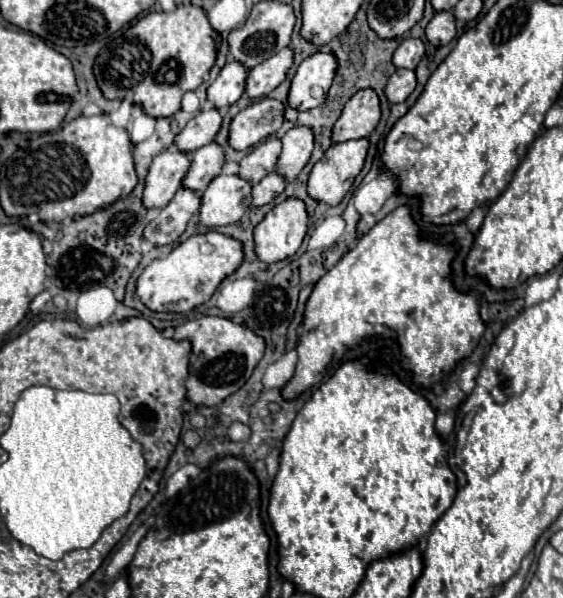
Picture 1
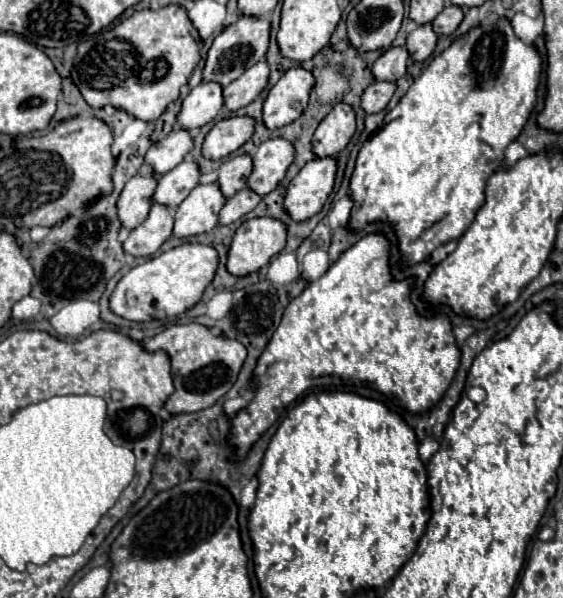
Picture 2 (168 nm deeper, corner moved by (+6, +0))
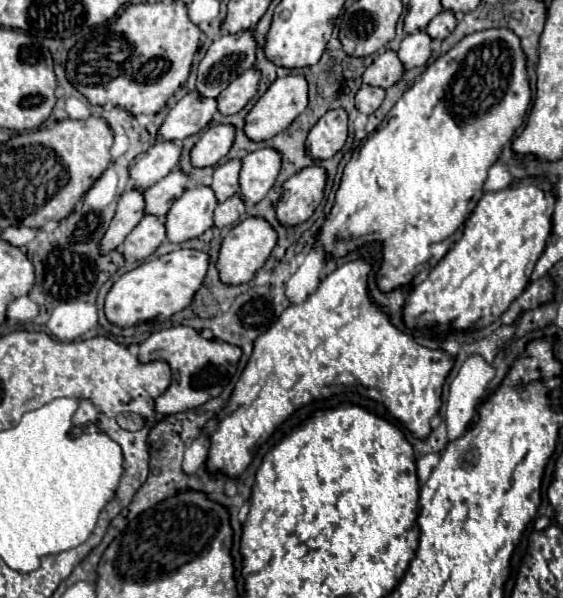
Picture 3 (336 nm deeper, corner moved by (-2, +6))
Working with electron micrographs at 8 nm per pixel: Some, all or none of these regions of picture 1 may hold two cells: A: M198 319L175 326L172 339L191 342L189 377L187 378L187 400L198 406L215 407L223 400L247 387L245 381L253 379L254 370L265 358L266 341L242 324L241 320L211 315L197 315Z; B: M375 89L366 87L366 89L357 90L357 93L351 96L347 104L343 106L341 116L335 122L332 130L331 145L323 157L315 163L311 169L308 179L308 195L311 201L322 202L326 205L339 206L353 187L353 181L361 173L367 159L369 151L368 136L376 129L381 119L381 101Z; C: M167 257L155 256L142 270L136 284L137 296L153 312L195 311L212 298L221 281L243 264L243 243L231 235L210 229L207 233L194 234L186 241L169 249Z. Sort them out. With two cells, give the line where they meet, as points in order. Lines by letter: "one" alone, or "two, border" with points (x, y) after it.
A: one
B: two, border (367, 137), (352, 138), (334, 144)
C: one

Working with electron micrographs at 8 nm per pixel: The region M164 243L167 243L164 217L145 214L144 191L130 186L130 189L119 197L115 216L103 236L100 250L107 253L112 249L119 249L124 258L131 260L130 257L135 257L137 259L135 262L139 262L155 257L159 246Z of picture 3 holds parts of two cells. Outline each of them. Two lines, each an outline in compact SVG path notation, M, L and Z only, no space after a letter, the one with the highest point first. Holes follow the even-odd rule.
M132 185L119 197L115 216L103 236L100 250L107 253L112 249L119 249L144 215L146 215L144 191Z
M146 214L127 235L119 250L124 258L131 260L130 257L135 257L135 262L139 262L155 257L164 243L167 243L164 217Z

